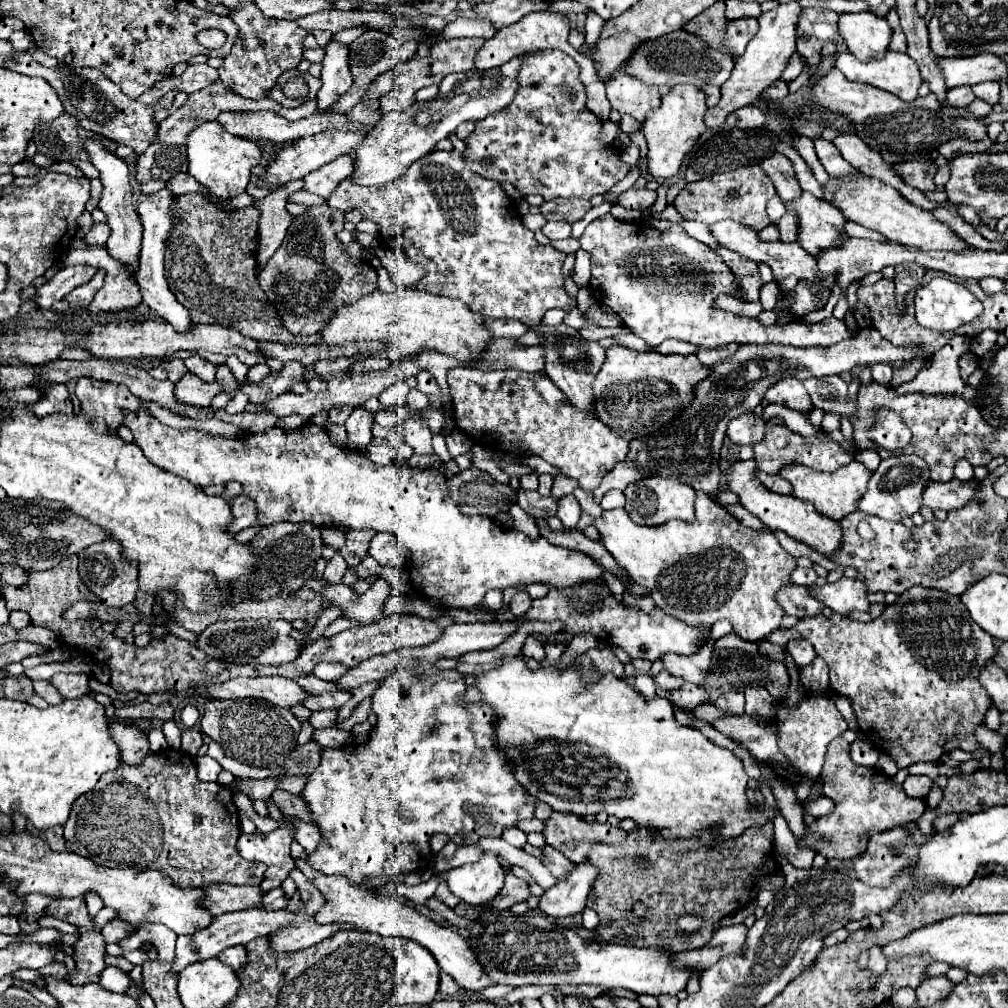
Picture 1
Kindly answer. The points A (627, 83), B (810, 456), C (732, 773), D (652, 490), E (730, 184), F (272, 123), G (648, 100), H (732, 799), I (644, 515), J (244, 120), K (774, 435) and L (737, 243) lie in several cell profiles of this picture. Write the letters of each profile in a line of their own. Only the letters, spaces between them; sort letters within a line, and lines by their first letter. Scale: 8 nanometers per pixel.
A G
B K
C H
D I
E
F J
L

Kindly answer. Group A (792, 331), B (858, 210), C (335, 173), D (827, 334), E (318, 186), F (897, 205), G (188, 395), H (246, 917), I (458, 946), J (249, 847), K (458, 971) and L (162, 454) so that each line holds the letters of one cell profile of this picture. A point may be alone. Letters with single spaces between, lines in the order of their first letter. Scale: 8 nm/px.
A D
B F
C E
G
H
I K
J
L

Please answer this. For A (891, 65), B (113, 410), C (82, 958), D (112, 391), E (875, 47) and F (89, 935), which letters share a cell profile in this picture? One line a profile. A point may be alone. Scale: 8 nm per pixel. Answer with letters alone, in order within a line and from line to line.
A
B D
C F
E

